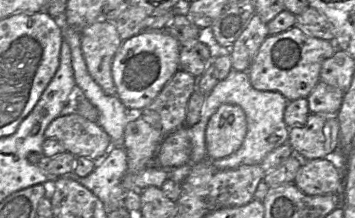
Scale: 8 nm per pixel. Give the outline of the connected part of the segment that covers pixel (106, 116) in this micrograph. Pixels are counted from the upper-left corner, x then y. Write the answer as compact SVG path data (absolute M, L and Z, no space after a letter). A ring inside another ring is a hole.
M81 32L73 40L71 57L77 92L96 107L99 113L97 123L109 135L112 144L123 146L125 128L133 114L117 95L106 94L90 76L81 49Z

